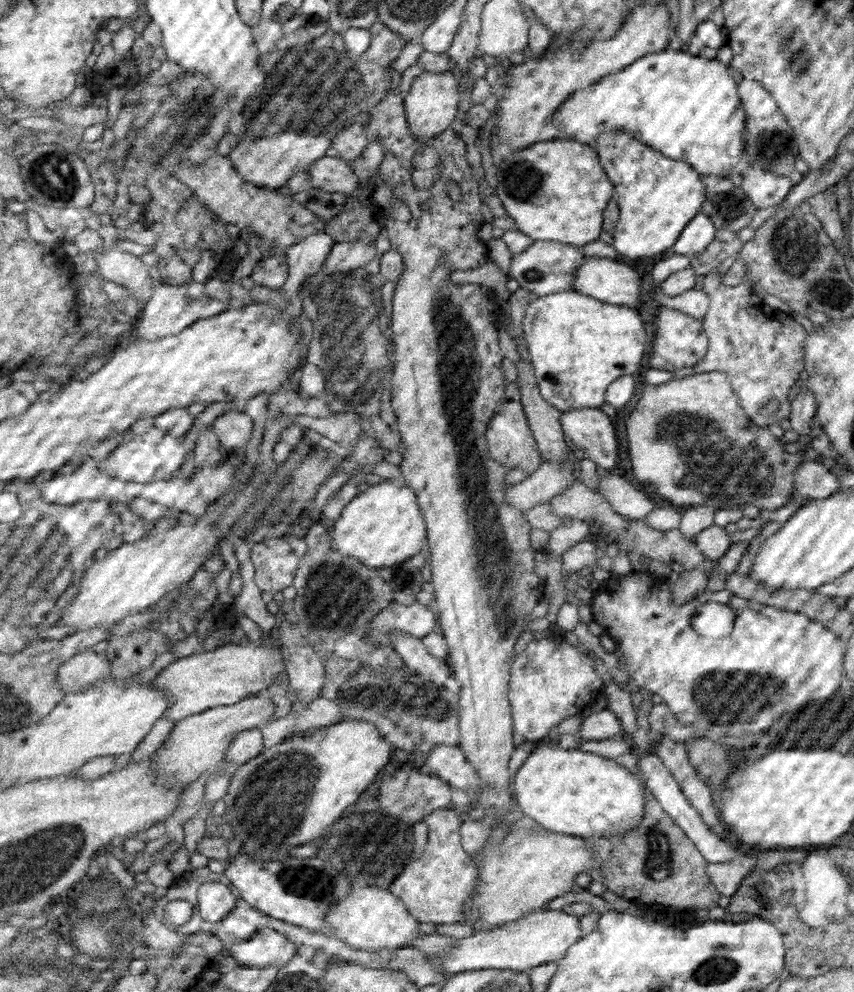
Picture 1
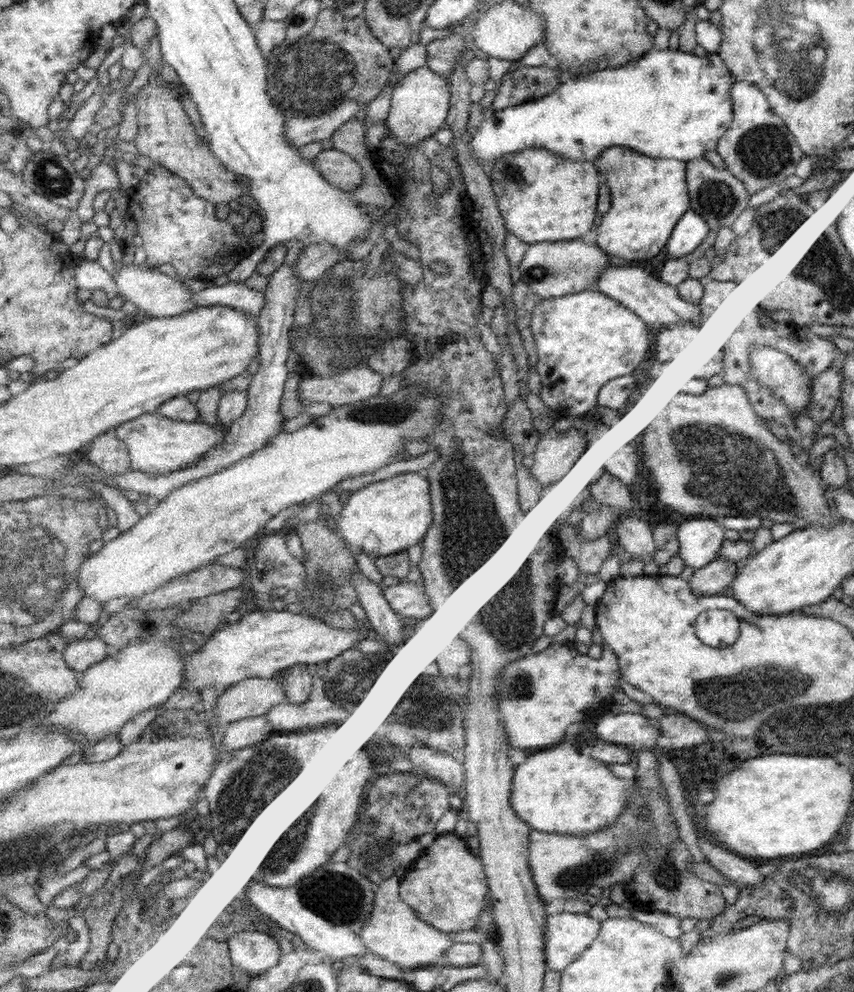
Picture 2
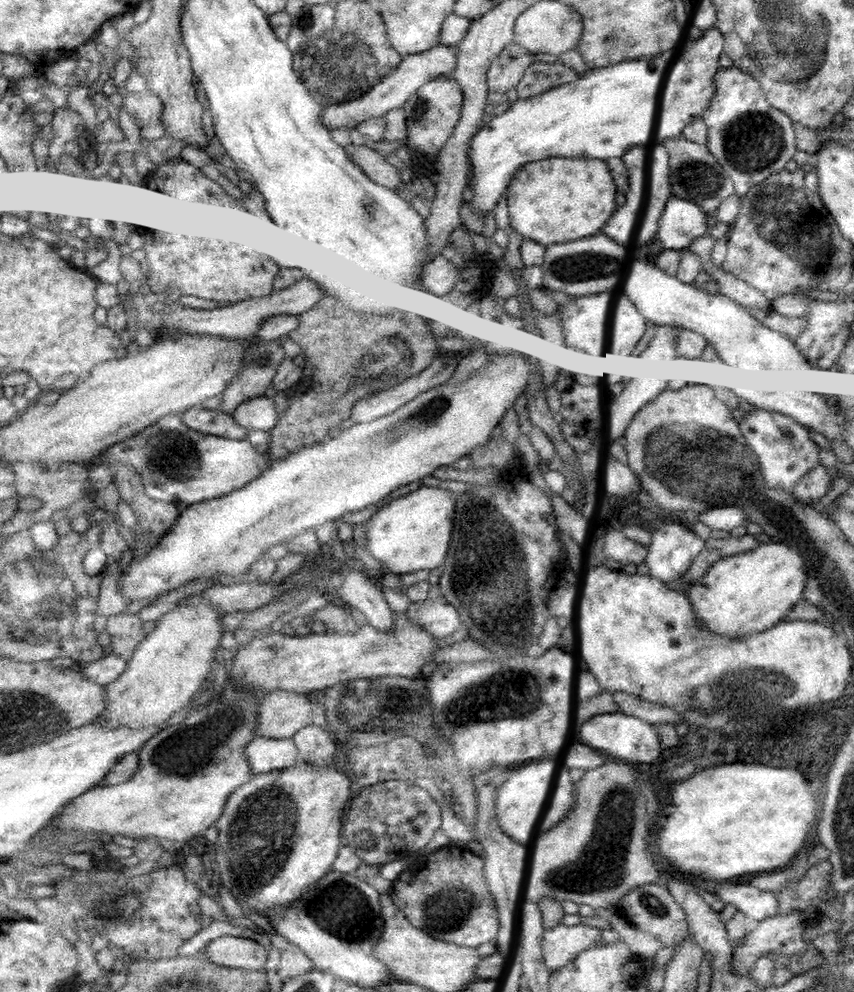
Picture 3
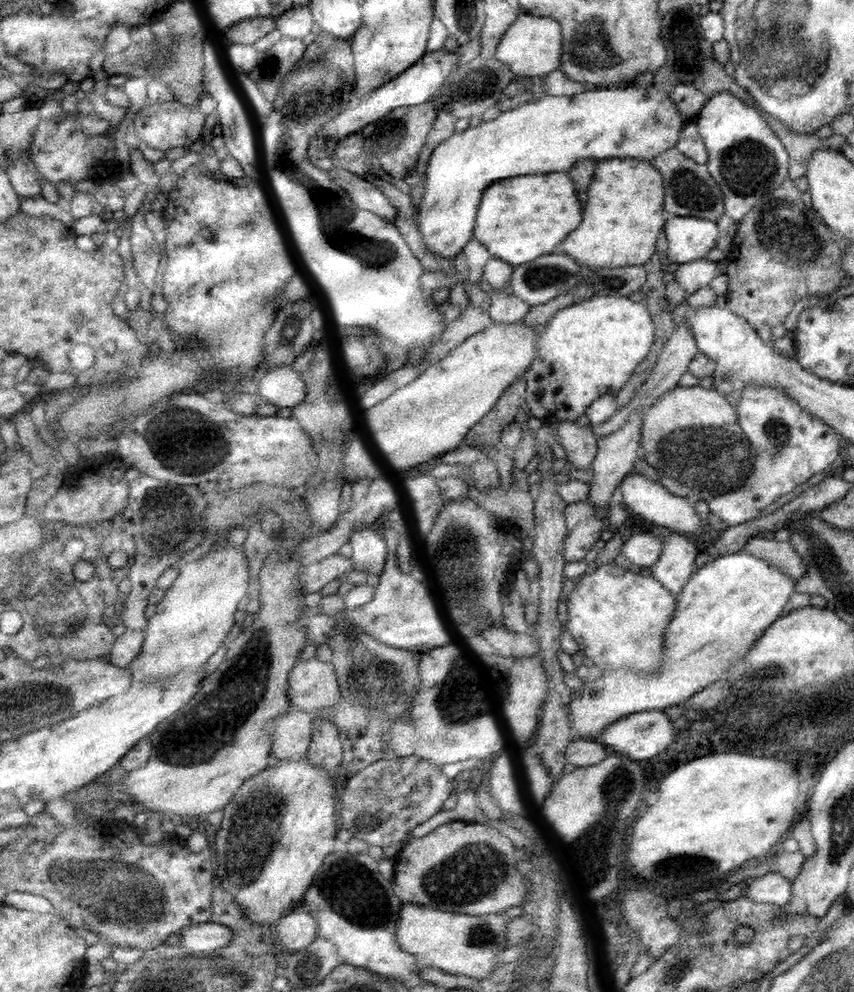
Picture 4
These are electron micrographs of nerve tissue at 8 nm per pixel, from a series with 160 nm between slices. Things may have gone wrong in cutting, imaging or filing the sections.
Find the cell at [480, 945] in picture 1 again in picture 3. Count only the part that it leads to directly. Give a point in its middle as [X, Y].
[562, 944]

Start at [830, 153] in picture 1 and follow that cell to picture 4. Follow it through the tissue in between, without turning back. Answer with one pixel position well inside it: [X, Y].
[803, 44]

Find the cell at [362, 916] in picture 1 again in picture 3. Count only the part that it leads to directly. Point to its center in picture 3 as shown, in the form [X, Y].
[416, 957]

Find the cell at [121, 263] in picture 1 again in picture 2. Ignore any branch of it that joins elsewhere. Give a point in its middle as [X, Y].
[161, 296]

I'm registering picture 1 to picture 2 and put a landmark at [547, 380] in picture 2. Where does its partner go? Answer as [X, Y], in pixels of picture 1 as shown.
[550, 383]

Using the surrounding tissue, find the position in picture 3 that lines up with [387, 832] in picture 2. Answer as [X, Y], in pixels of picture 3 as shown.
[385, 843]

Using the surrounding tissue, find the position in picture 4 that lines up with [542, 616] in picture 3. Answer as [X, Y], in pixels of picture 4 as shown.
[513, 609]

